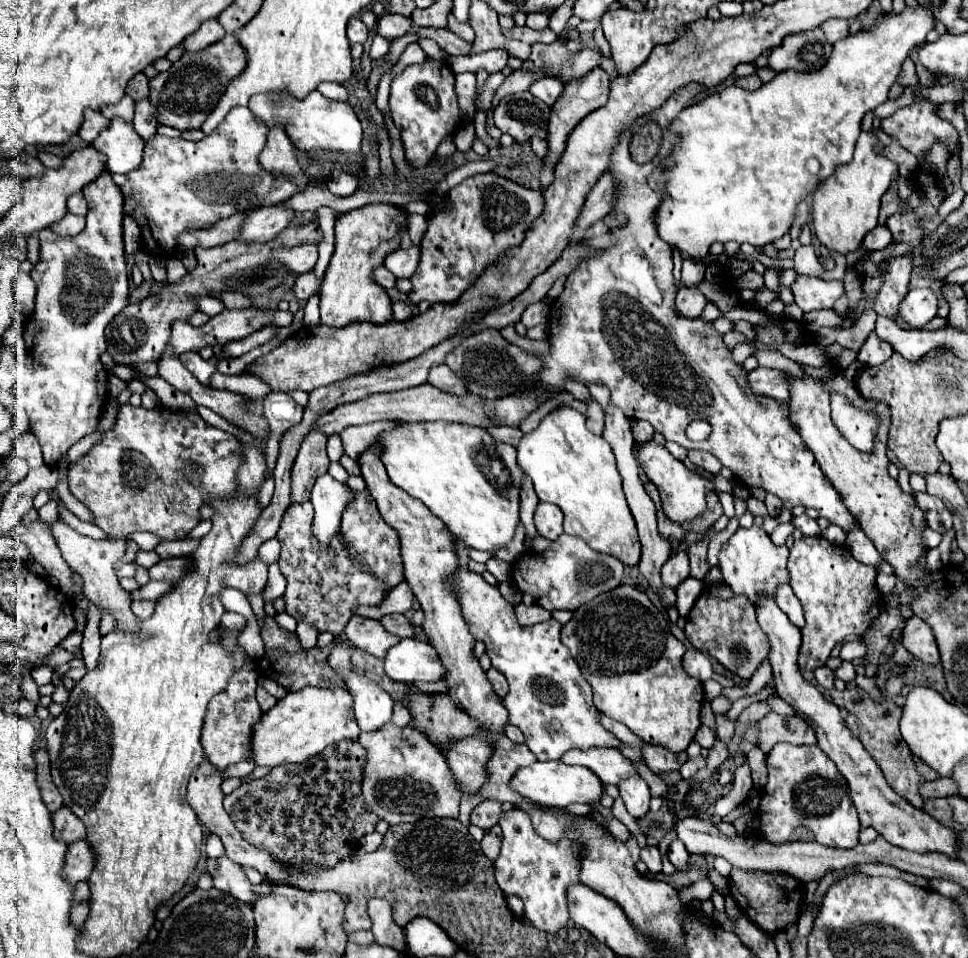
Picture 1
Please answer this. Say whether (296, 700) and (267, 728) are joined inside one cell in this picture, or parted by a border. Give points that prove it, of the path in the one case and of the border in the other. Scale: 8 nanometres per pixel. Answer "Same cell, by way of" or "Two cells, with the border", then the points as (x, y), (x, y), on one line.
Same cell, by way of (275, 716)

